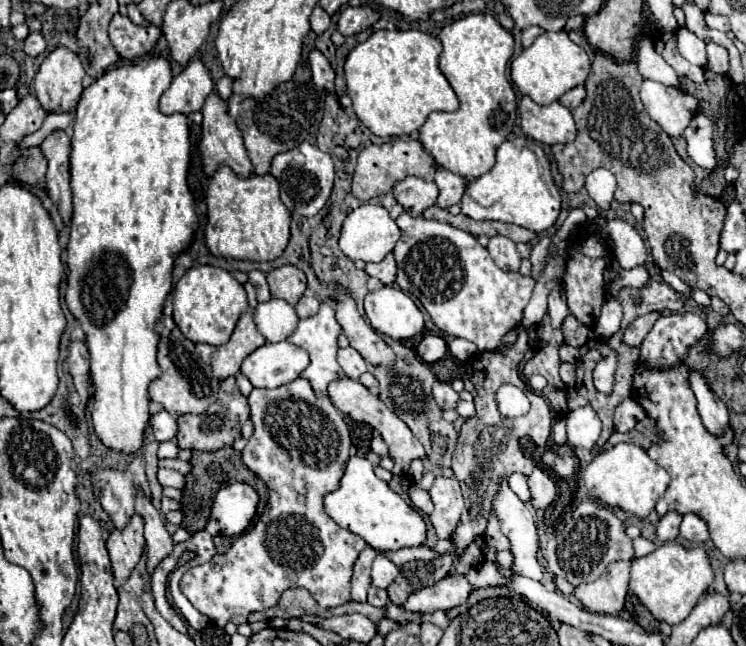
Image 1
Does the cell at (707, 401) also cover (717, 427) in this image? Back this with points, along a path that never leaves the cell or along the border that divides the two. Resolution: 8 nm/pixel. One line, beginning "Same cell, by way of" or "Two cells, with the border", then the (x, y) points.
Same cell, by way of (714, 424)

